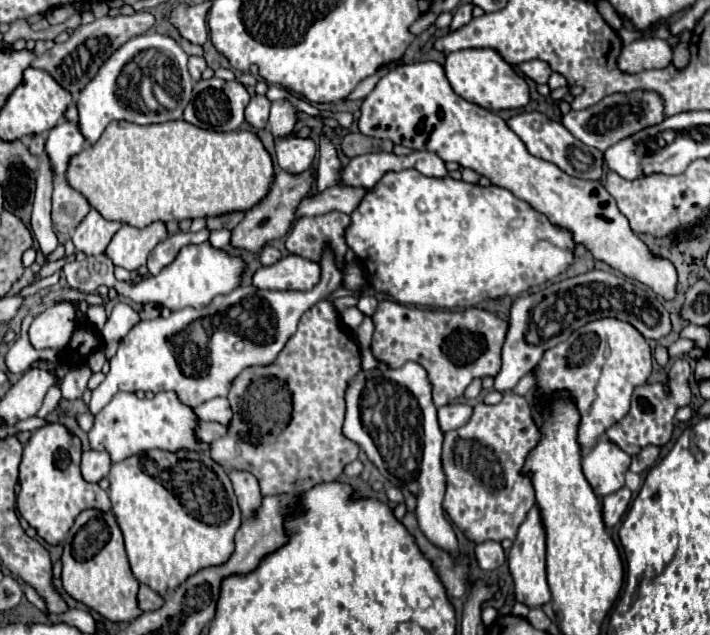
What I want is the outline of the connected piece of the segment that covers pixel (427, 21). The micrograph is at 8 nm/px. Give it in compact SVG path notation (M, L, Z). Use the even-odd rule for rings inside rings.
M428 11L428 13L424 13L412 27L410 27L410 31L414 33L414 35L420 35L422 31L426 31L434 21L436 21L436 17L438 17L438 13L432 13L432 11Z

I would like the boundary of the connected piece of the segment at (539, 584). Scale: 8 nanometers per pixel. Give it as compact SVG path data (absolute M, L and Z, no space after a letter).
M532 507L532 511L528 513L528 519L522 523L518 531L518 537L508 555L508 565L514 577L516 601L524 603L526 607L542 607L550 603L550 589L546 581L546 535L544 535L544 527L540 523L540 513L536 511L536 507Z

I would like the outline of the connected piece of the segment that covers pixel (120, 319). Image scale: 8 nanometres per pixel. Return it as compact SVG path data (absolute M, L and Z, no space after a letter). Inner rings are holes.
M118 303L118 305L112 309L106 325L102 327L100 337L102 337L104 343L120 341L138 321L140 321L140 315L138 315L128 303Z

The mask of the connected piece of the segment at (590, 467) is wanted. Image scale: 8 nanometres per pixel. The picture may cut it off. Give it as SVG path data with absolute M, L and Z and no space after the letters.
M600 439L582 459L582 469L598 497L606 497L624 487L624 473L630 467L630 457L608 439Z

